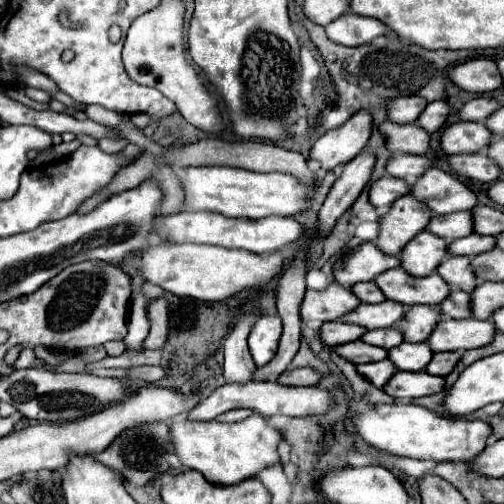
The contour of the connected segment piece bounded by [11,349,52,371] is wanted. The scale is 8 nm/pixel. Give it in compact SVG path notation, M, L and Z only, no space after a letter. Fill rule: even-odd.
M23 349L20 352L20 357L11 365L14 369L38 368L47 371L52 371L49 366L42 365L36 358L32 349Z

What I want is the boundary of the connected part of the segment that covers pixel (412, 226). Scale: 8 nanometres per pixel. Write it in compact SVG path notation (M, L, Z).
M405 195L391 205L387 215L381 217L381 233L375 245L383 253L399 255L417 233L427 229L429 219L433 219L433 213L425 207L425 203L413 199L413 195Z

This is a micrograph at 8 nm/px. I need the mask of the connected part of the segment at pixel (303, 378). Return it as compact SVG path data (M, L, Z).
M303 367L303 369L289 369L285 371L277 381L283 385L317 385L321 383L323 373L311 367Z

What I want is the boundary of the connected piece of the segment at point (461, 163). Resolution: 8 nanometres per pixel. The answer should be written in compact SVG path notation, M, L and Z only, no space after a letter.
M485 153L449 155L449 165L457 175L463 175L467 179L475 179L481 183L497 181L501 175L501 169Z

